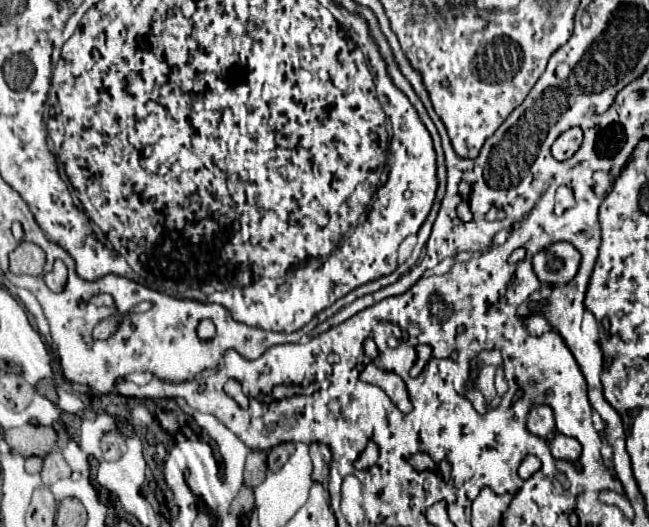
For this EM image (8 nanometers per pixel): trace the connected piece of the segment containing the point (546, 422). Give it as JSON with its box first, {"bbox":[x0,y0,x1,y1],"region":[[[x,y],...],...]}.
{"bbox":[527,405,555,439],"region":[[[535,405],[535,407],[531,407],[529,417],[527,417],[527,429],[533,435],[539,435],[543,439],[553,439],[553,435],[555,435],[553,411],[547,405]]]}

